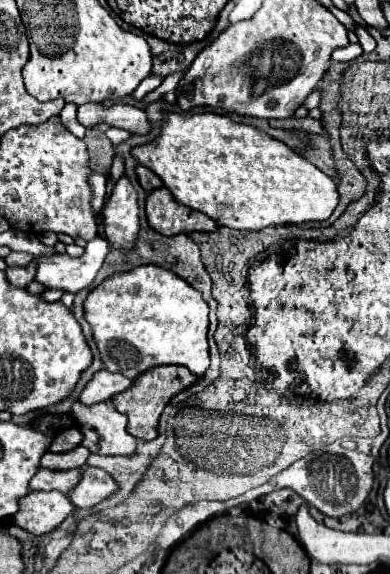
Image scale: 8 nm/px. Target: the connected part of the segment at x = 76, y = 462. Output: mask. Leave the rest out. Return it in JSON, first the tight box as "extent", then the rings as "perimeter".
{"extent":[42,446,90,470],"perimeter":[[[78,446],[70,452],[64,454],[54,454],[54,452],[46,452],[42,456],[42,468],[48,470],[72,470],[72,468],[80,468],[86,464],[86,458],[90,456],[90,450],[86,450],[84,446]]]}

